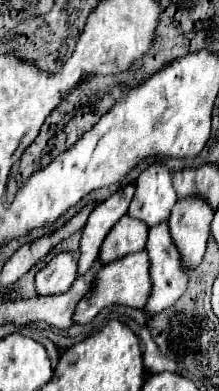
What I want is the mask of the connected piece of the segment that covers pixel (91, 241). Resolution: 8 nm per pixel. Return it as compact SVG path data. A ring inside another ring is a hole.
M127 184L119 192L115 192L111 198L103 200L89 216L85 228L83 228L83 238L81 238L81 252L79 252L79 274L83 276L95 258L99 256L101 242L105 240L107 232L115 226L115 222L127 214L127 208L131 204L131 198L135 194L135 184Z

